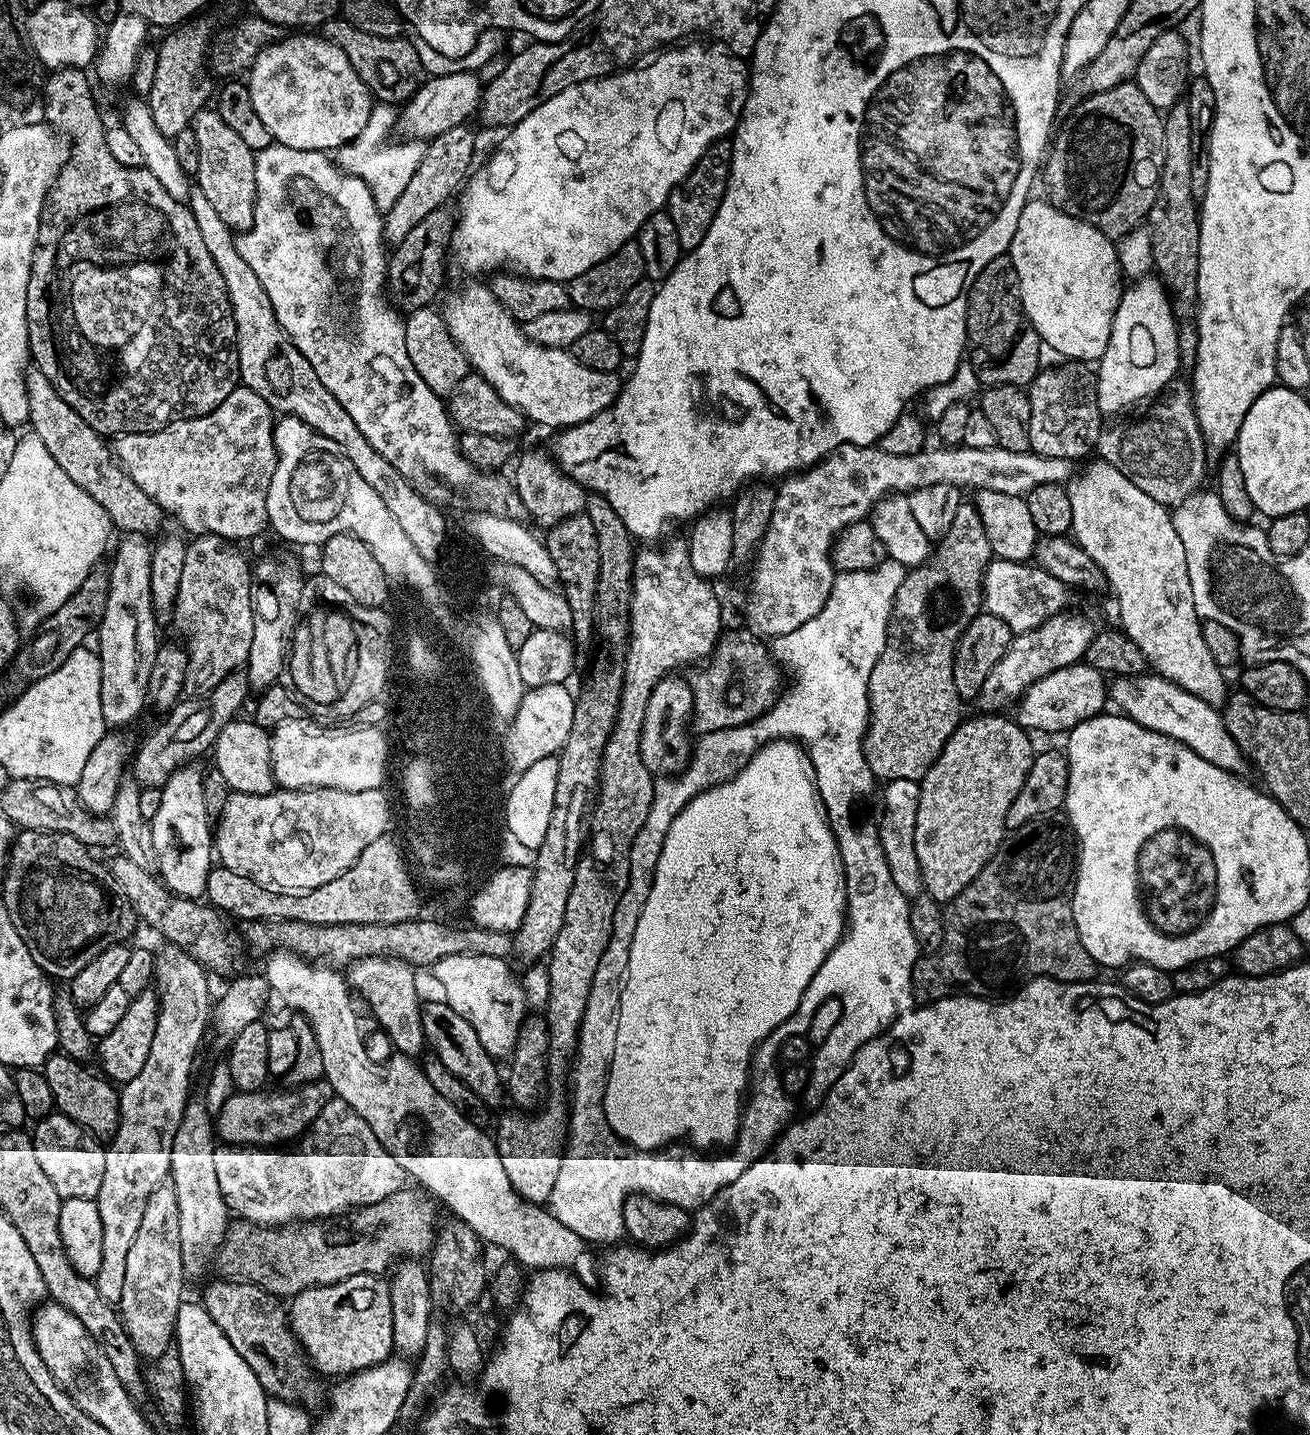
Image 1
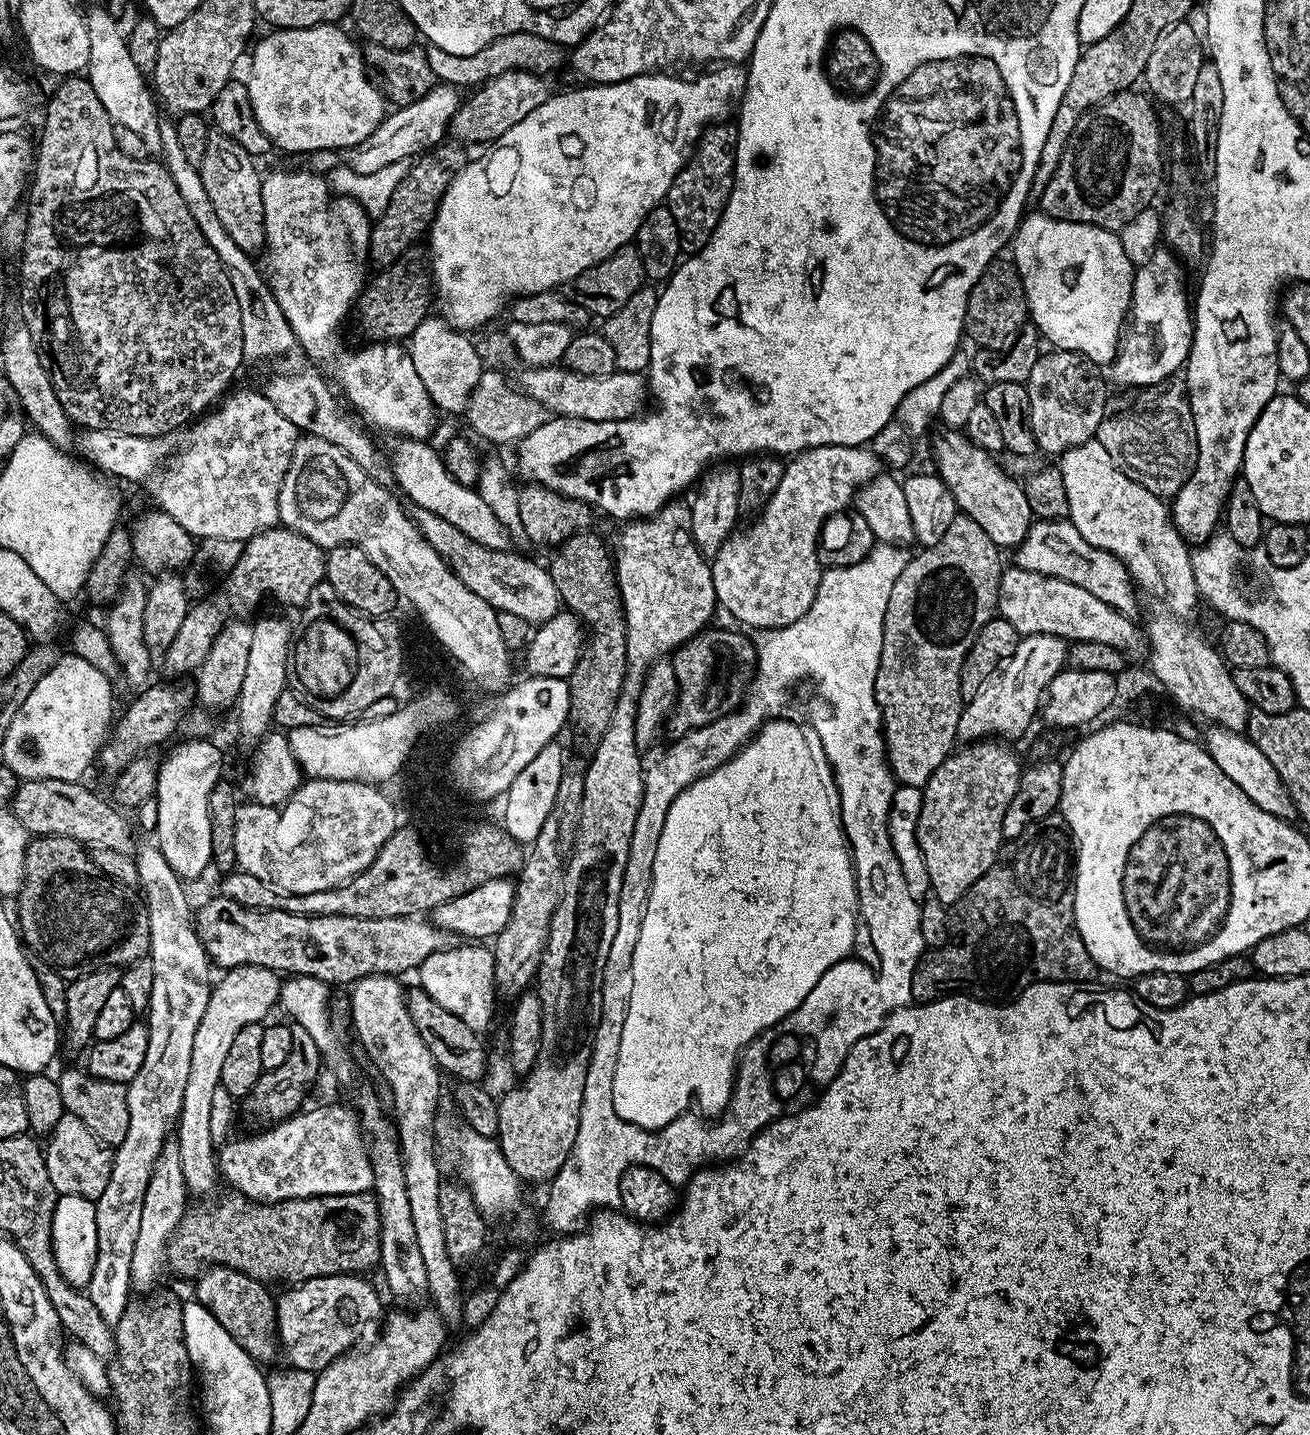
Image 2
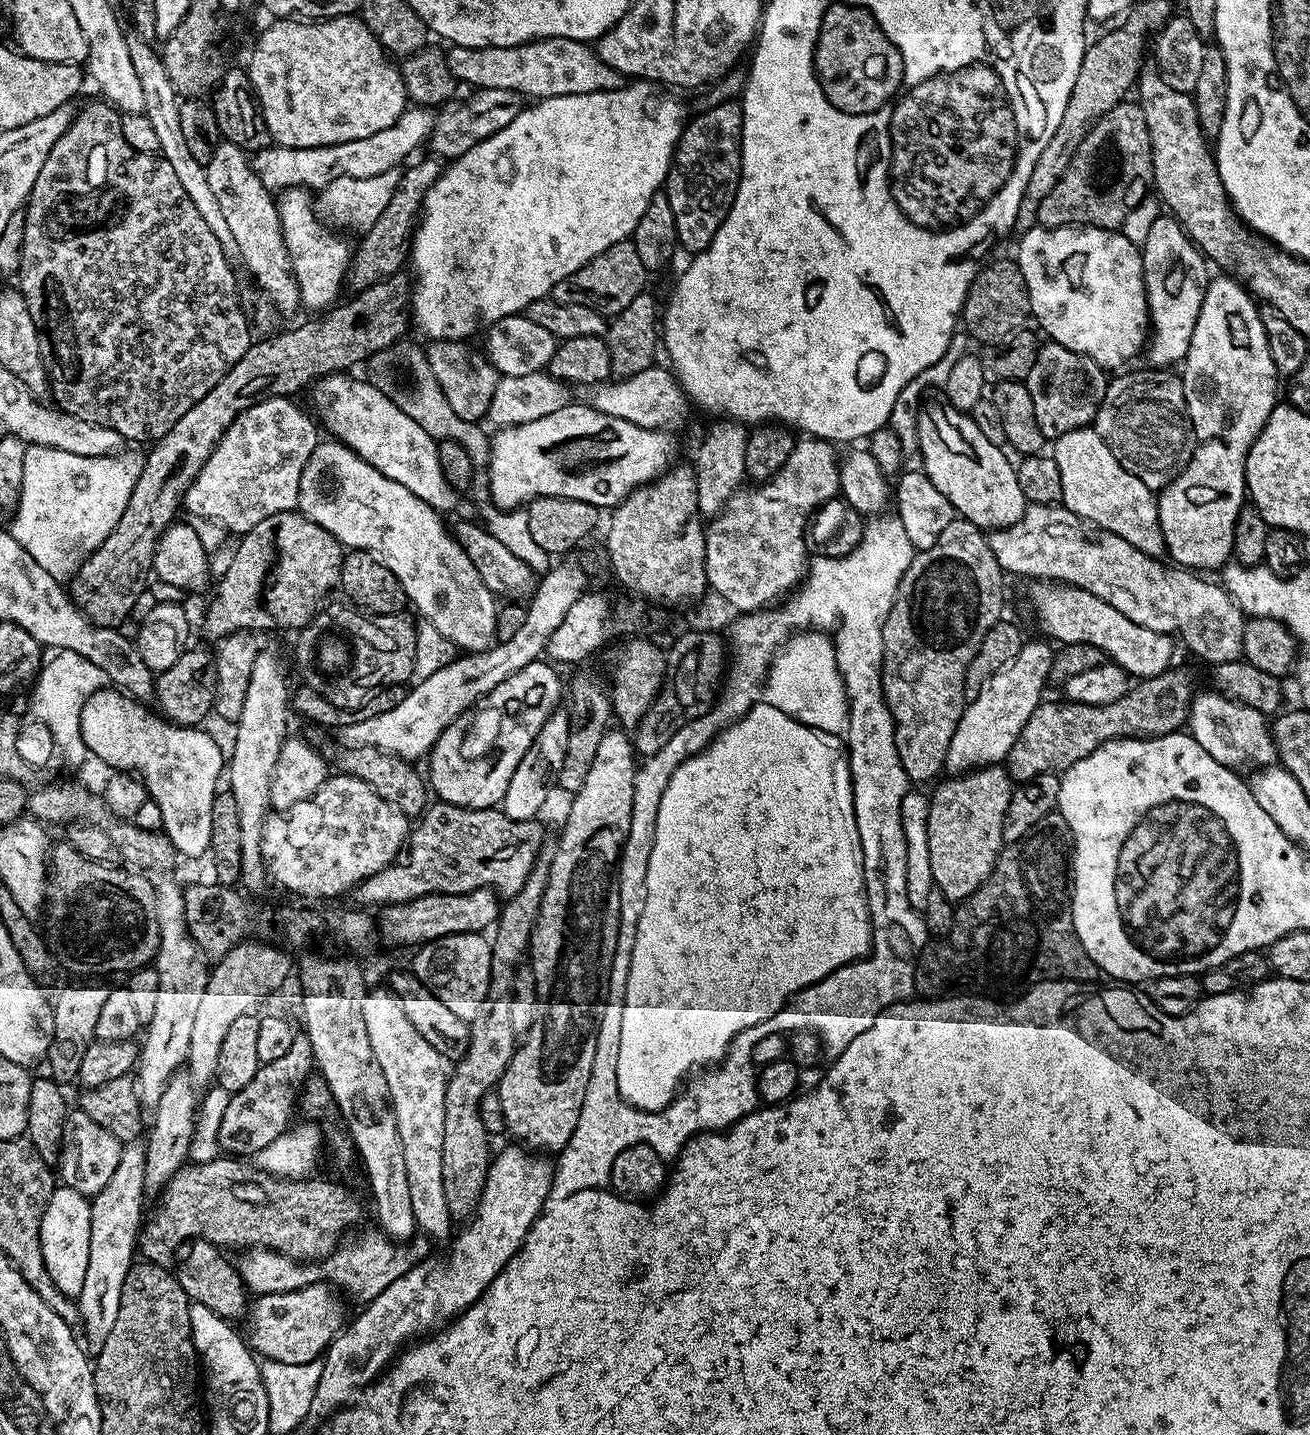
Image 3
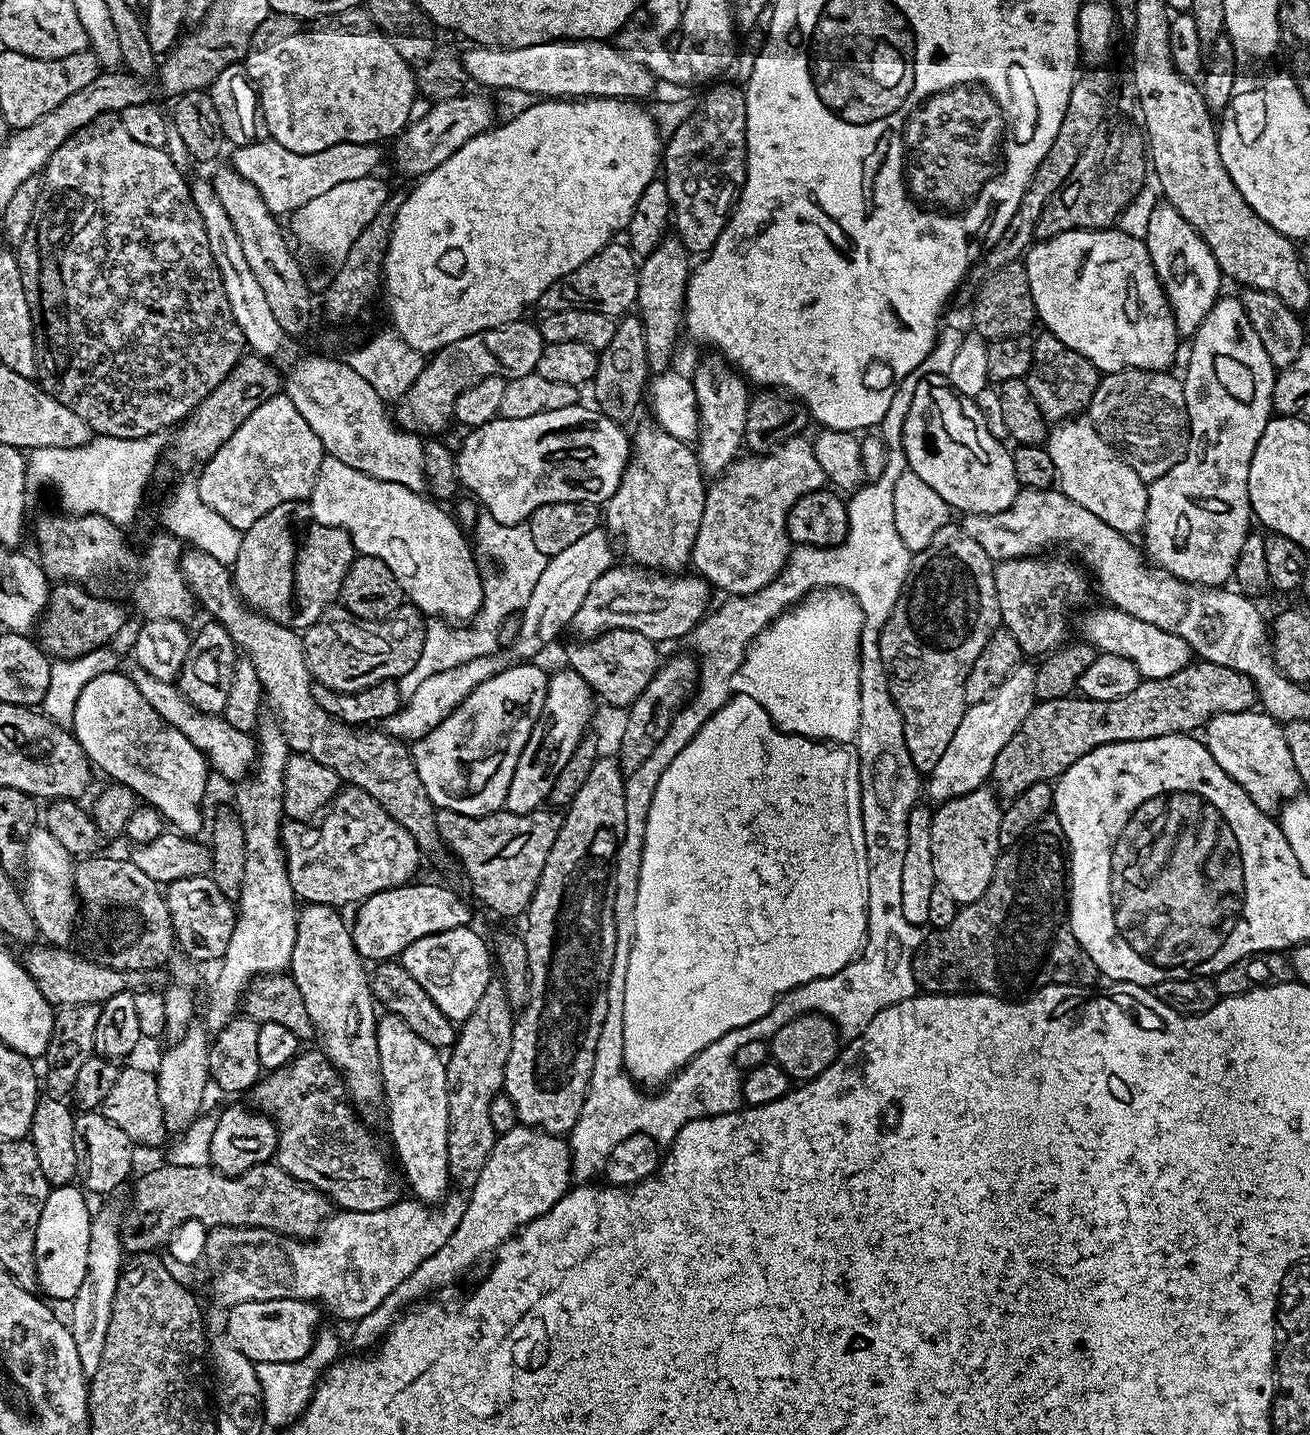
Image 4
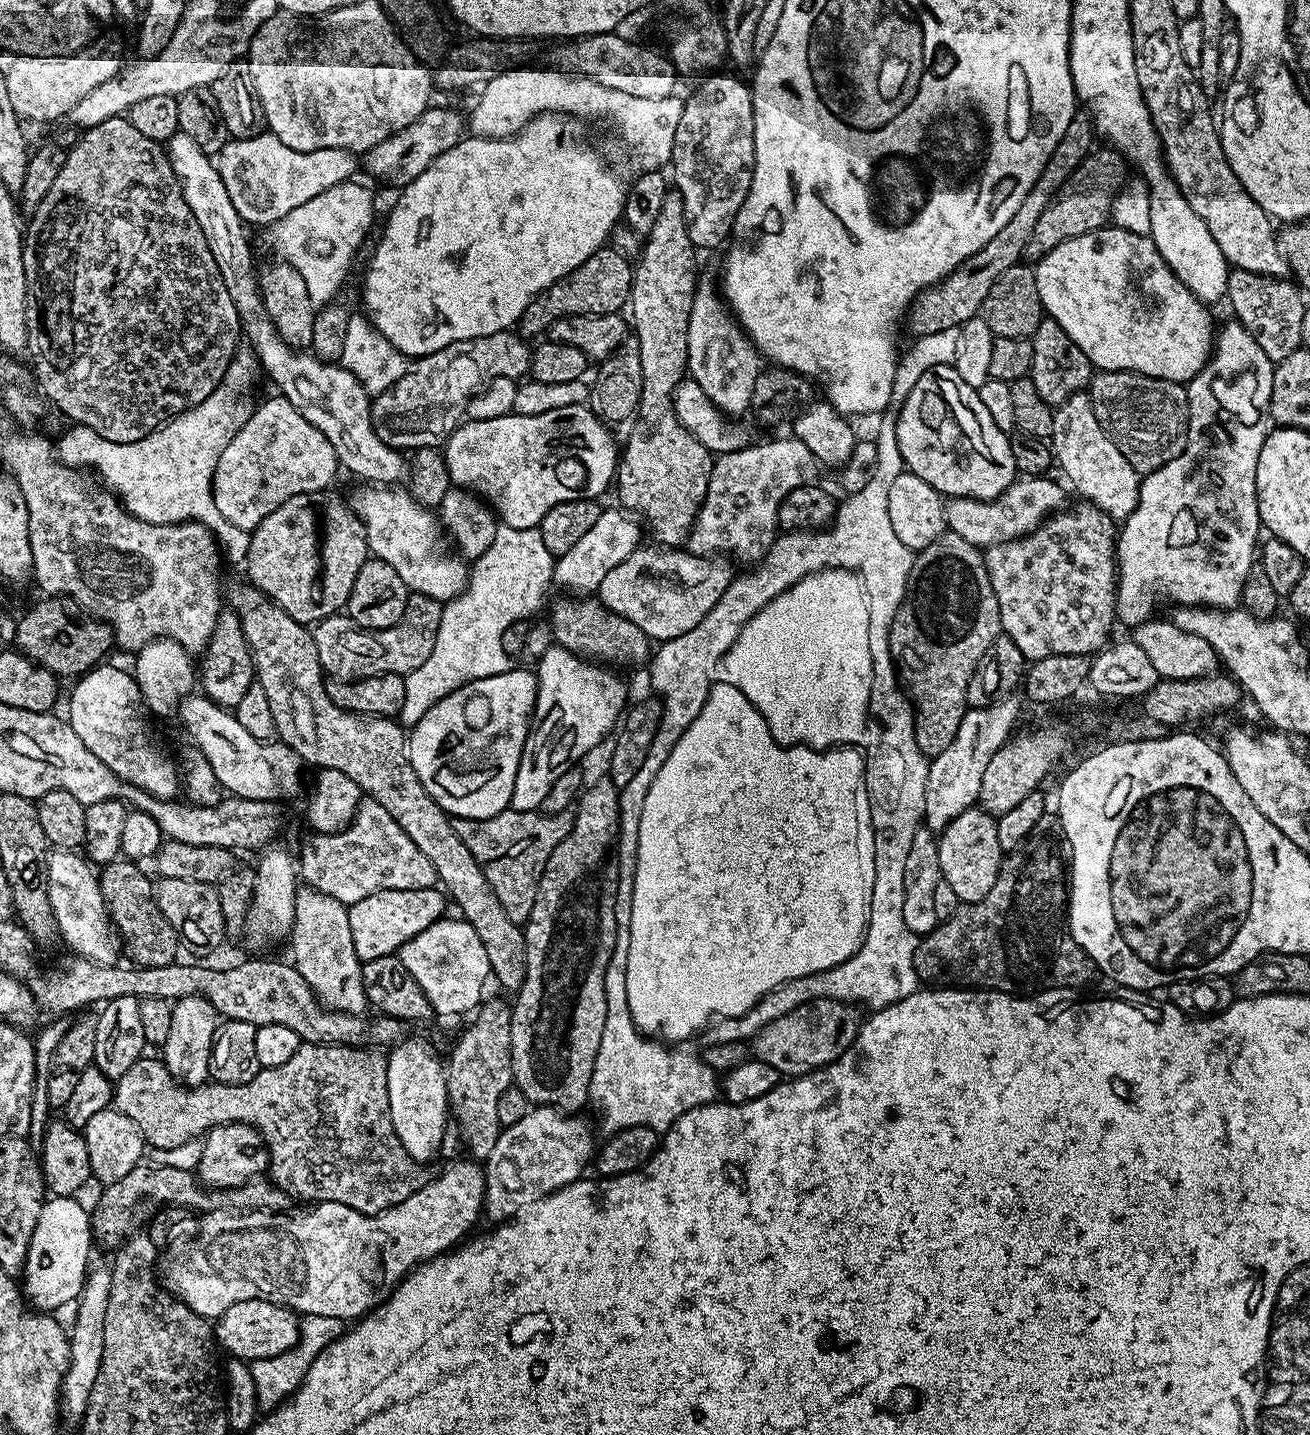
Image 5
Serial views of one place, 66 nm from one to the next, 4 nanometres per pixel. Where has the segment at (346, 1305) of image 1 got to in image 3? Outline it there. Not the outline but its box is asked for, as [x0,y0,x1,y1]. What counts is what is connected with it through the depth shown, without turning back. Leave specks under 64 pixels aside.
[246,1283,346,1364]

